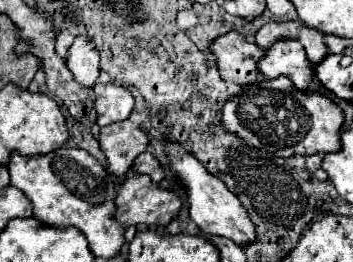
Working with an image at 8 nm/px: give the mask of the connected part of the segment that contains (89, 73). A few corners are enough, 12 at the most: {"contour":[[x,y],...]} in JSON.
{"contour":[[76,36],[66,58],[74,78],[94,86],[100,54],[88,36]]}

